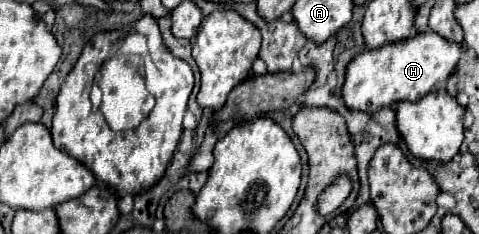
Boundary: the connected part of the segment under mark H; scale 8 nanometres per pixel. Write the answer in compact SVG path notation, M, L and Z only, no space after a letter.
M432 32L416 34L414 38L388 44L378 50L364 50L346 66L342 104L354 112L374 114L380 108L392 108L400 100L420 100L434 88L436 82L446 80L454 72L460 54L460 46L452 46Z

